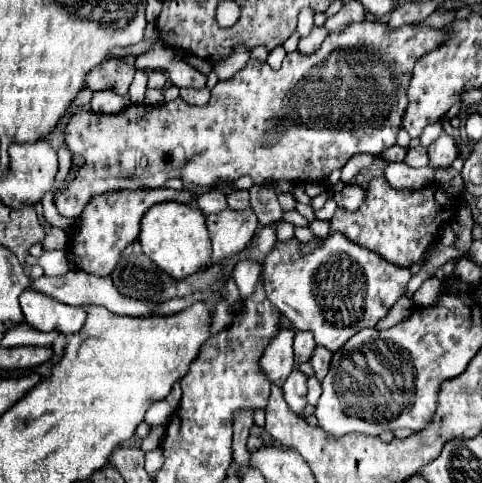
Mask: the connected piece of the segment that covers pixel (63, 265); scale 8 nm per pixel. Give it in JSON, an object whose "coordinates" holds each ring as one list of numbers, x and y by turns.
{"coordinates":[[65,250,45,251,39,258,28,255,26,265,40,265,47,276,61,276,71,269,71,263]]}

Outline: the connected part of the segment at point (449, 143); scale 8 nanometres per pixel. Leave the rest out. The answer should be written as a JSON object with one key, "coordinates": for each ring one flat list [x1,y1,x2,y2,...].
{"coordinates":[[442,132,430,146,428,146,428,156,430,156,430,168,448,168,456,158,458,158,458,146,452,136]]}

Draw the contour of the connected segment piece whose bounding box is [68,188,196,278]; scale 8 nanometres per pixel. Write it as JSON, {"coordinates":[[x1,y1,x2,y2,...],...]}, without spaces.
{"coordinates":[[158,188,158,190,134,190,134,192,108,192,106,196,94,196,90,204,82,210,82,216,78,216,74,224,74,232,70,236,70,258,76,268,90,272,94,276,108,276,114,266,118,264,118,258,122,250,134,242,140,234,140,220,146,214,148,208,160,202,182,202,190,204,196,196,184,190,170,190,170,188]]}

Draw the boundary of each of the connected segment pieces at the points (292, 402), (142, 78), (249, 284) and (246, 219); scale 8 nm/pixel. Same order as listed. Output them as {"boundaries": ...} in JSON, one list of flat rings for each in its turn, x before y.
{"boundaries":[[[294,370,290,374,290,378,282,386,284,398,286,398,288,406,290,406,290,410,296,412,296,414,300,414,304,410,304,406,308,404,306,402,306,380,308,380,308,376,304,372]],[[136,70,136,76,134,76,134,80,132,80,132,86,130,86,130,90,128,90,128,94,130,94,130,98,132,98,132,102,134,102,134,104,142,104,142,102,144,102,146,80,148,80,146,72,142,72,142,70]],[[242,260,236,264,232,276,236,278,236,284,238,284,238,290,242,294,242,298,248,298,256,284,258,284,258,278,260,278,260,266,250,262,250,260]],[[224,208,218,214,206,216,208,230,212,234,212,258,206,268,220,264,224,258,244,250,254,238,258,228,258,218,254,210,230,210]]]}

